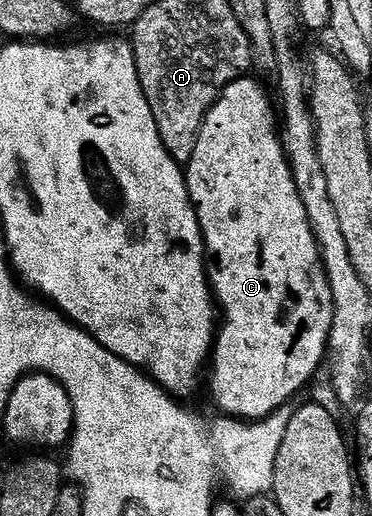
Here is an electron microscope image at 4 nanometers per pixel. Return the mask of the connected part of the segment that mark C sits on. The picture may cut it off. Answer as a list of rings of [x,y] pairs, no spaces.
[[[246,76],[243,78],[236,78],[228,88],[224,90],[217,98],[217,102],[212,108],[205,114],[203,120],[203,128],[199,132],[199,144],[195,144],[195,156],[191,156],[191,160],[187,164],[185,170],[185,182],[189,185],[189,198],[193,202],[193,207],[197,213],[197,219],[199,220],[199,228],[203,232],[203,240],[205,241],[205,256],[207,259],[207,269],[209,271],[209,284],[213,288],[213,296],[216,305],[219,307],[220,313],[223,317],[219,322],[219,333],[216,335],[213,343],[213,352],[211,355],[211,374],[213,370],[213,402],[222,410],[222,415],[232,416],[238,420],[256,420],[258,418],[265,418],[269,414],[274,414],[279,409],[282,409],[289,401],[312,380],[317,374],[317,369],[323,366],[323,363],[327,358],[327,351],[329,348],[329,333],[331,332],[331,324],[333,323],[333,297],[331,296],[331,288],[329,287],[329,281],[325,275],[325,269],[321,263],[321,250],[317,246],[315,240],[315,232],[311,232],[311,224],[307,220],[307,208],[303,206],[303,200],[299,198],[299,192],[295,188],[295,180],[293,179],[293,173],[289,167],[289,155],[285,151],[285,145],[283,143],[282,135],[279,133],[279,118],[275,113],[275,102],[269,99],[269,94],[256,82],[258,79],[253,76]]]

